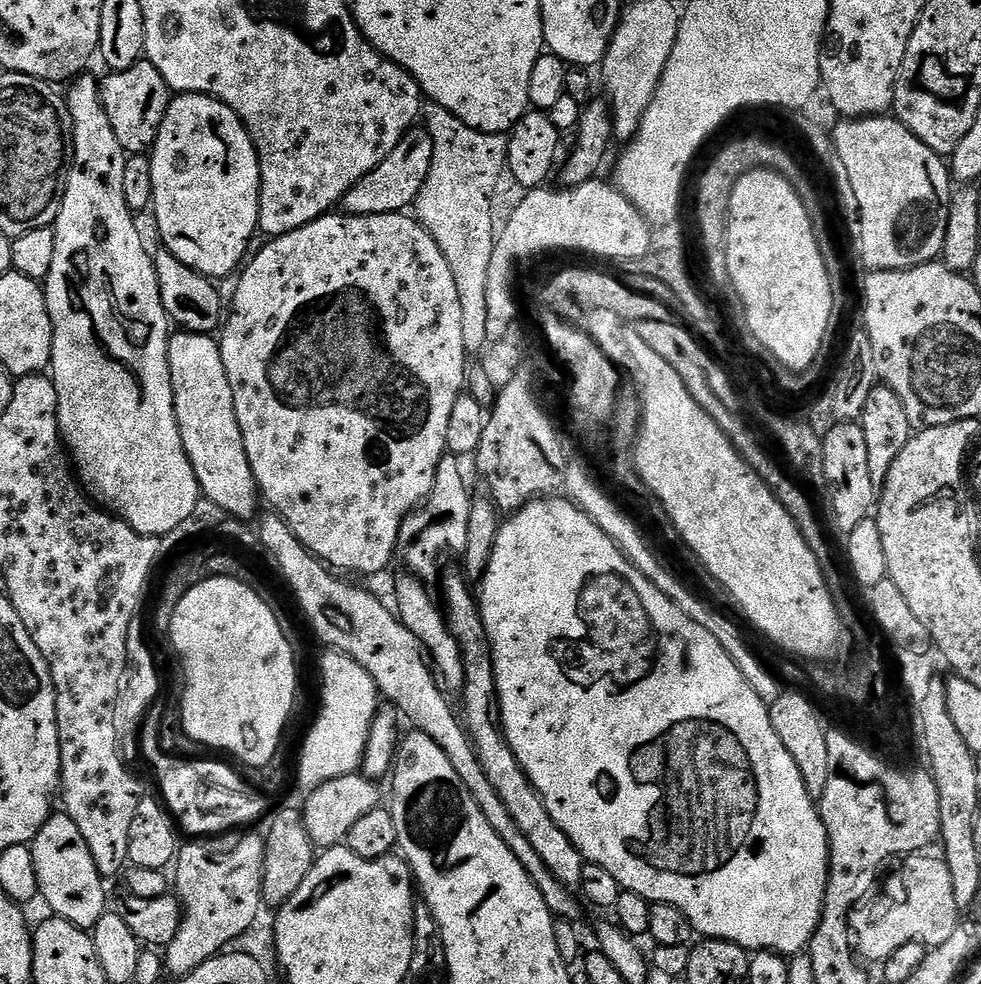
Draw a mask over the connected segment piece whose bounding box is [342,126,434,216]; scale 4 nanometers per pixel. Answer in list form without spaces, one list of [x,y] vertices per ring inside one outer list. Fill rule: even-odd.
[[[413,126],[394,146],[394,150],[366,178],[354,185],[344,195],[342,208],[349,216],[369,216],[370,214],[390,214],[411,209],[422,184],[430,173],[431,160],[434,158],[434,142],[427,127]]]

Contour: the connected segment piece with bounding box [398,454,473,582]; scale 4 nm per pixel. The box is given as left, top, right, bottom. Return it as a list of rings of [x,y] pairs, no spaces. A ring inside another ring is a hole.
[[[446,454],[442,462],[438,462],[438,474],[434,478],[434,486],[428,499],[404,519],[400,531],[398,548],[402,556],[404,552],[404,560],[408,563],[407,571],[425,582],[435,581],[442,572],[440,563],[451,552],[463,553],[466,546],[466,529],[470,527],[473,493],[468,492],[468,484],[464,481],[464,472],[460,469],[460,464],[461,461],[451,454]]]

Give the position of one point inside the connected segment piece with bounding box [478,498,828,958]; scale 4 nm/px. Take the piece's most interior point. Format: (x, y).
(648, 745)

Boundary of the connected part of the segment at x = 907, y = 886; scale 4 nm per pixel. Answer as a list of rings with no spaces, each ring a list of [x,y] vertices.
[[[912,854],[903,861],[900,885],[888,894],[888,904],[892,908],[875,912],[872,908],[864,908],[868,906],[860,906],[853,911],[850,928],[854,933],[854,948],[865,961],[888,960],[915,940],[929,944],[927,947],[932,950],[943,948],[957,935],[956,923],[962,910],[954,898],[950,870],[939,855],[928,855],[932,854]]]

